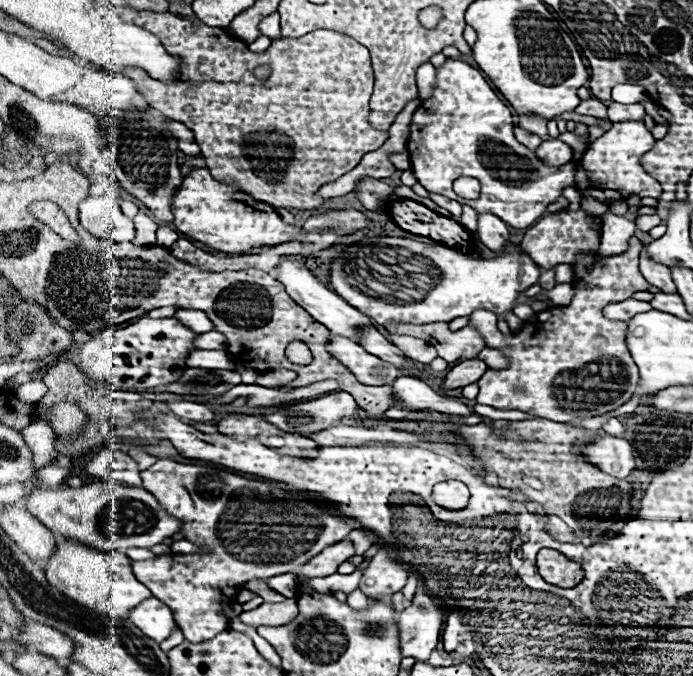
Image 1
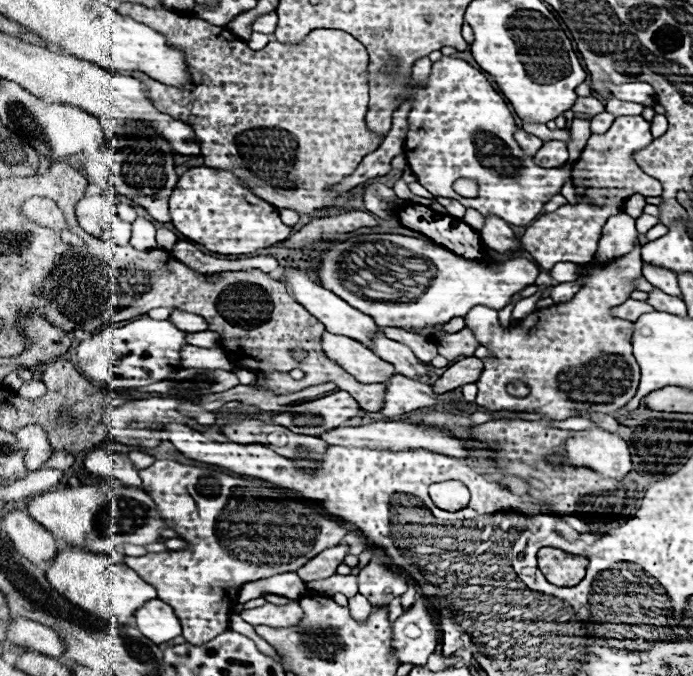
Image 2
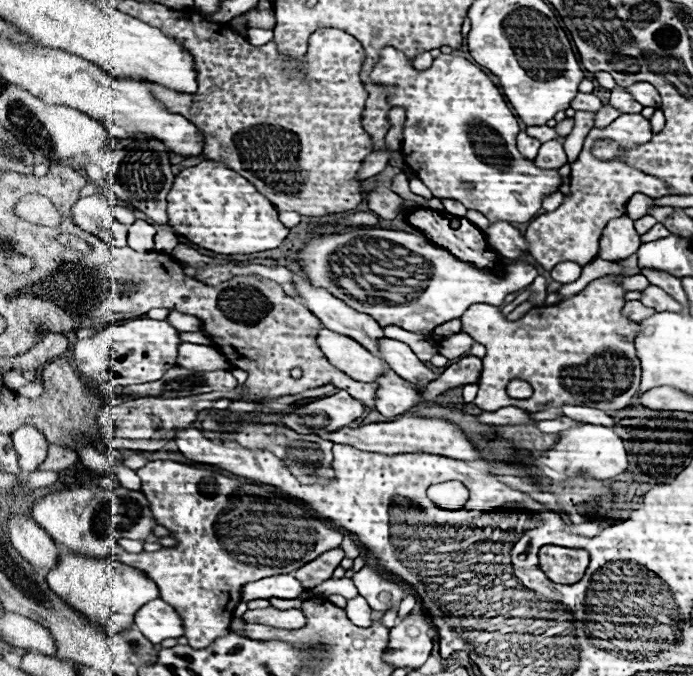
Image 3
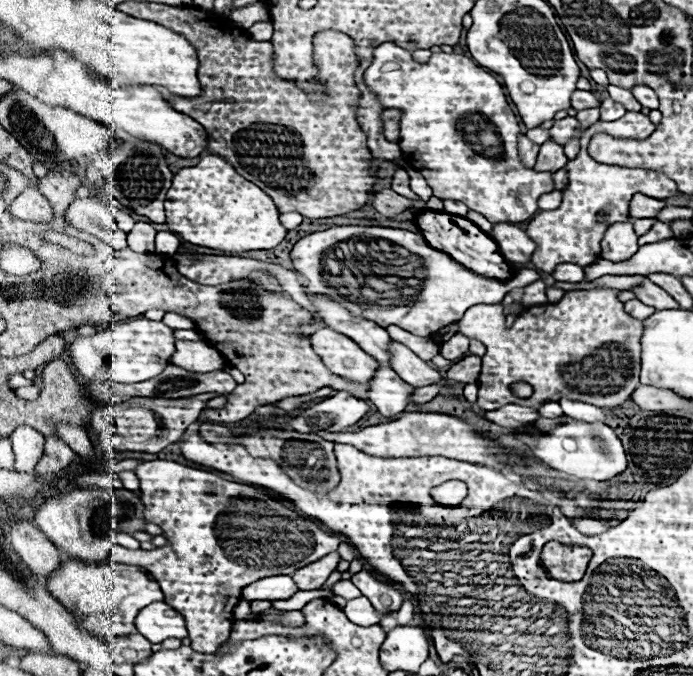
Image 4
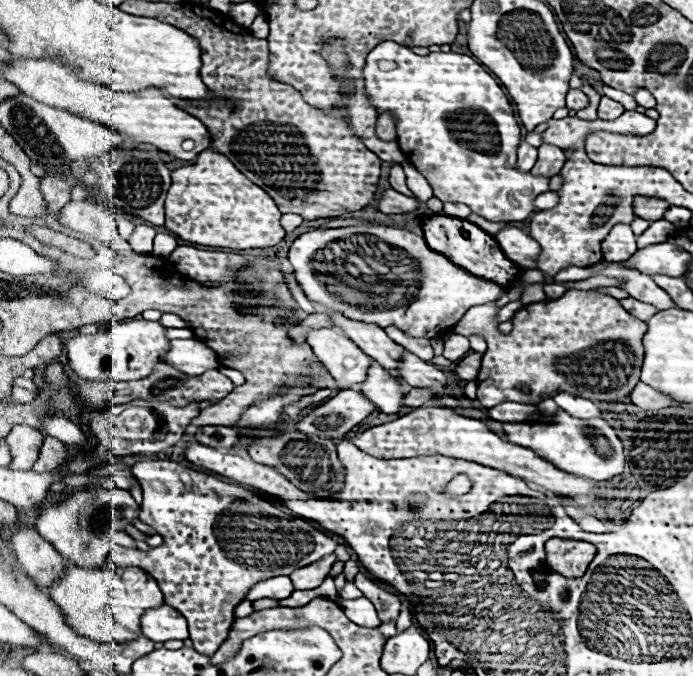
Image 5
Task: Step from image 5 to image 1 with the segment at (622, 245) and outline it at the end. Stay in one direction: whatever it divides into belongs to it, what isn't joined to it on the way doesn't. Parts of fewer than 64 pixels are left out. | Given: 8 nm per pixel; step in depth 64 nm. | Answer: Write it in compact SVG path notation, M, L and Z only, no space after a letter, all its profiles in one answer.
M608 212L602 218L602 240L598 254L602 256L616 256L622 254L636 232L636 224L626 216L618 216Z

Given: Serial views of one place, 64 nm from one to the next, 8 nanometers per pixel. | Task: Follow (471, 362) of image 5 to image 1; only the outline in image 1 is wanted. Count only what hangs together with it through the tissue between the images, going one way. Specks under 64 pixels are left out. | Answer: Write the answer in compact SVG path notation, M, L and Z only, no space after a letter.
M472 358L472 360L464 360L460 364L456 364L444 378L442 382L442 390L454 390L454 388L462 388L466 384L474 384L476 380L480 380L480 376L488 370L488 366L478 360L478 358Z

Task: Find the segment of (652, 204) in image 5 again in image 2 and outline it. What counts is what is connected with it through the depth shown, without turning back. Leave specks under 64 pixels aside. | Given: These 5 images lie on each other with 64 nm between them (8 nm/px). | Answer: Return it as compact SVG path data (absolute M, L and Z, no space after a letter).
M634 194L634 196L630 196L630 198L626 200L624 212L626 212L628 216L632 216L632 218L640 218L642 212L644 212L644 206L646 206L646 198Z

